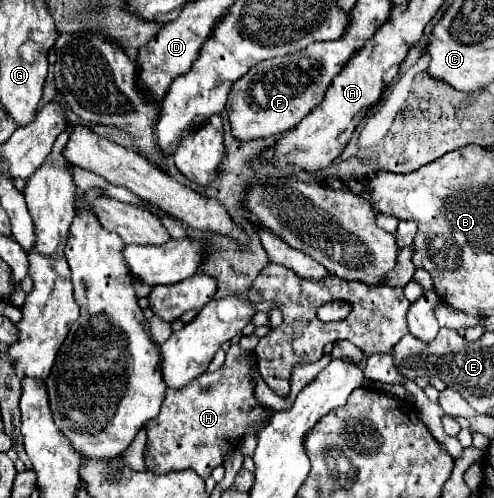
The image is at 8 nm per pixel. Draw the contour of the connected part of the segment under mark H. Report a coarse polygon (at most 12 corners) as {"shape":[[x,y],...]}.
{"shape":[[231,345],[219,371],[167,389],[145,425],[145,463],[207,479],[273,411],[255,359]]}

